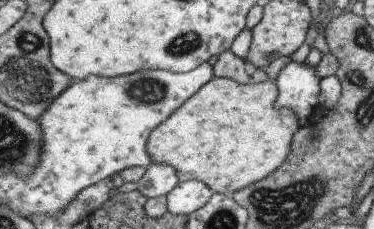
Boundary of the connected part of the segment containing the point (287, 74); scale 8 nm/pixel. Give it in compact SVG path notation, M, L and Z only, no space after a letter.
M291 60L279 70L274 82L277 86L275 106L293 110L299 126L309 124L320 114L318 98L321 78L315 75L315 66L308 66L304 61L298 63Z

